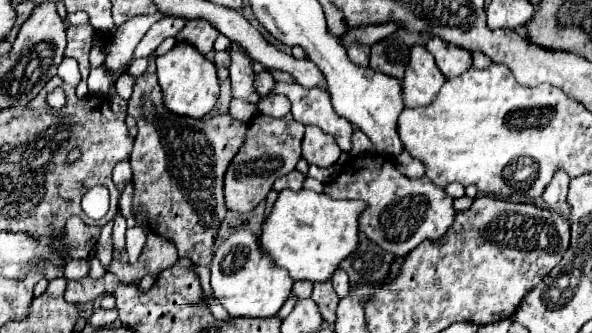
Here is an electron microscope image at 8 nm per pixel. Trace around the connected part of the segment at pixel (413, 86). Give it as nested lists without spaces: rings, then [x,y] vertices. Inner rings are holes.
[[[412,46],[410,62],[402,80],[406,108],[432,104],[434,96],[444,86],[446,78],[438,70],[432,54],[424,46]]]

